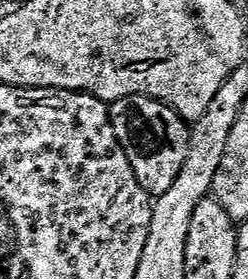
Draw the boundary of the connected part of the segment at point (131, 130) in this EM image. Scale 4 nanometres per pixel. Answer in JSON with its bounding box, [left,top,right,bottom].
[109,93,193,198]

